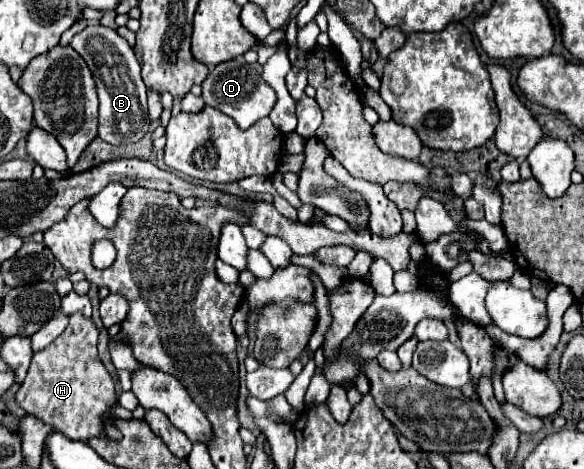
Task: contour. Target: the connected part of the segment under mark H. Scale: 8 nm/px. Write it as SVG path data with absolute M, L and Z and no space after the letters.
M73 314L69 318L69 326L65 328L65 332L55 338L47 348L39 350L33 354L27 378L23 380L23 384L17 390L17 404L31 416L43 420L45 424L53 426L57 432L65 434L69 440L81 440L81 442L89 442L95 436L105 434L109 440L121 440L123 434L119 432L119 428L115 426L115 416L111 414L113 408L117 406L117 396L115 396L115 380L111 378L111 374L107 372L107 368L103 366L103 362L99 360L97 354L97 328L91 322L91 318L83 318L81 314Z

